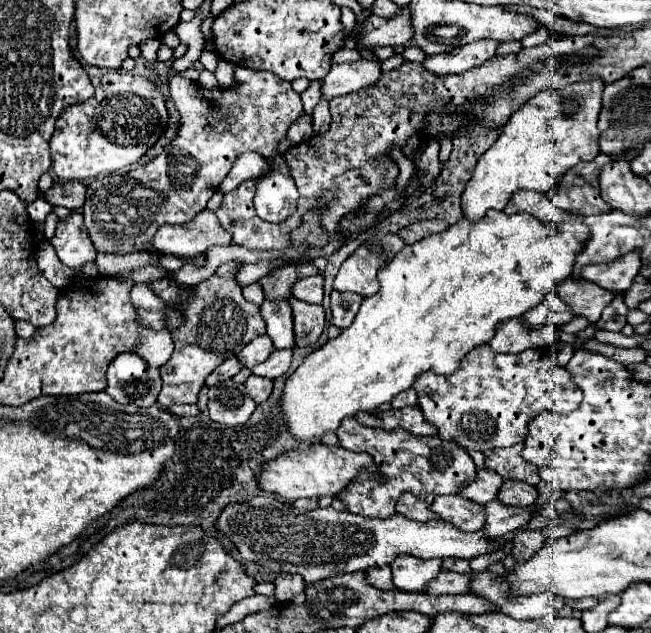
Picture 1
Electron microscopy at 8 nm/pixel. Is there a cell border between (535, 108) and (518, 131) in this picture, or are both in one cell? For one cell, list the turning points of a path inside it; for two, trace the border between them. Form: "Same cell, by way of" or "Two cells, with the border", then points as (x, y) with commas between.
Same cell, by way of (532, 123)

